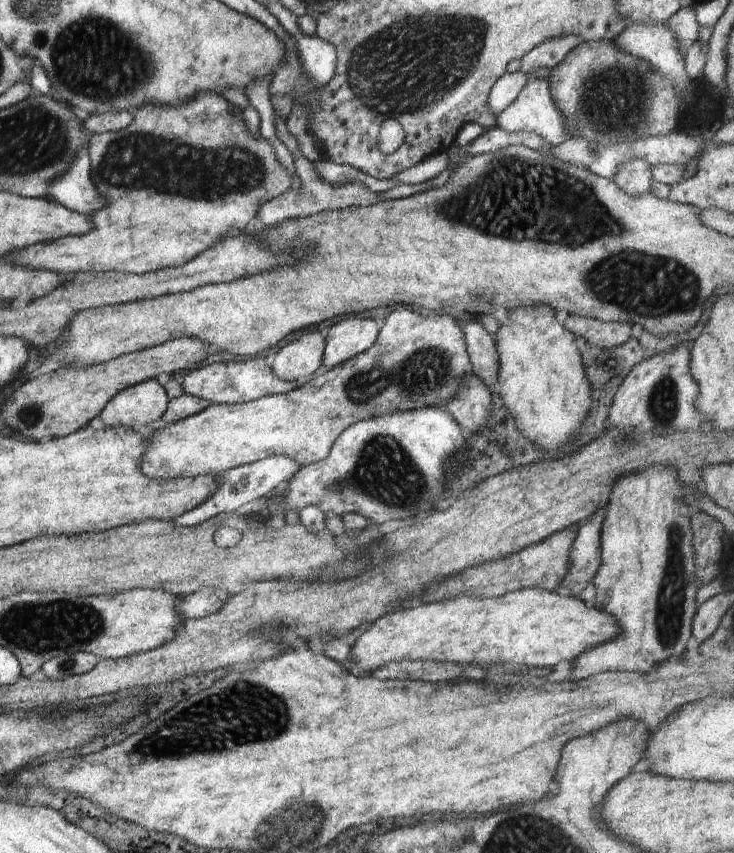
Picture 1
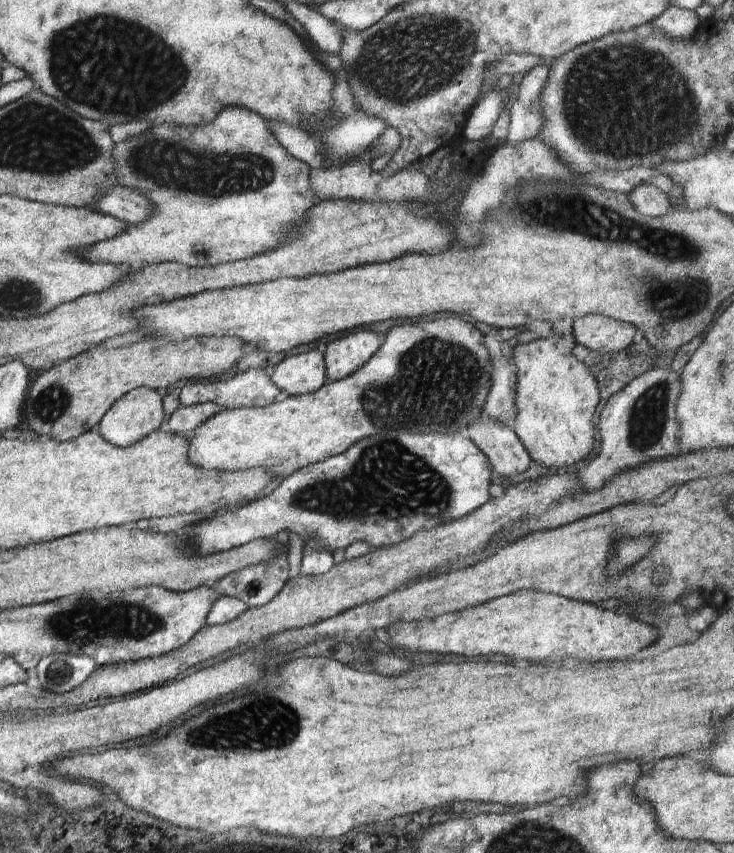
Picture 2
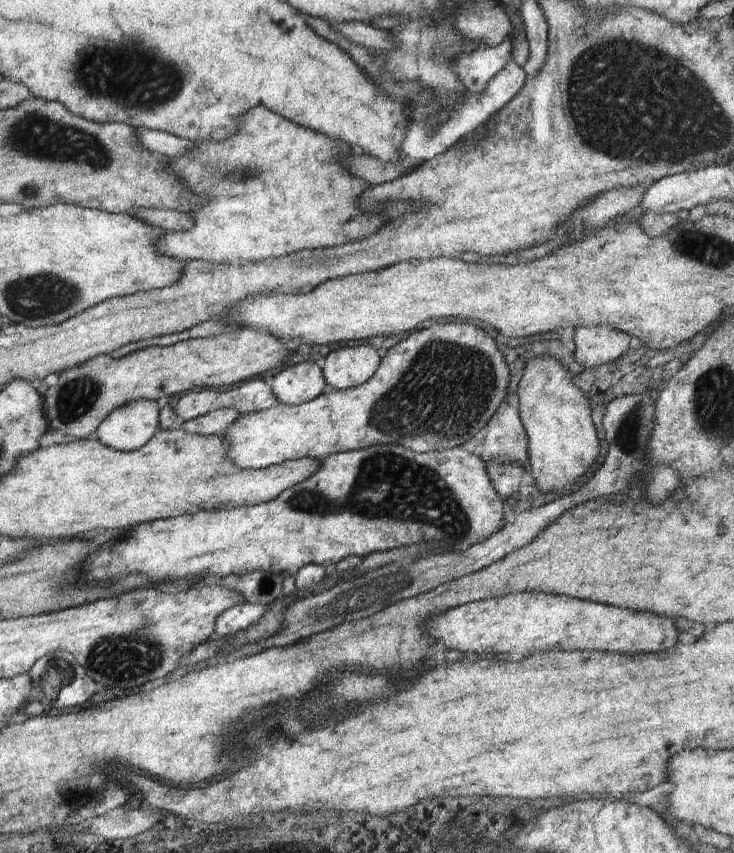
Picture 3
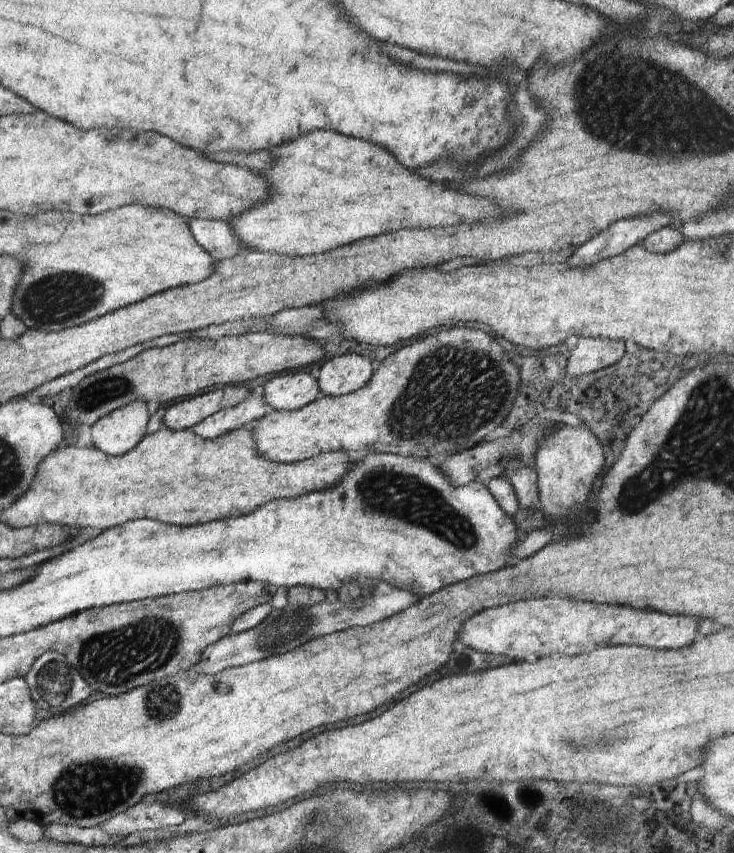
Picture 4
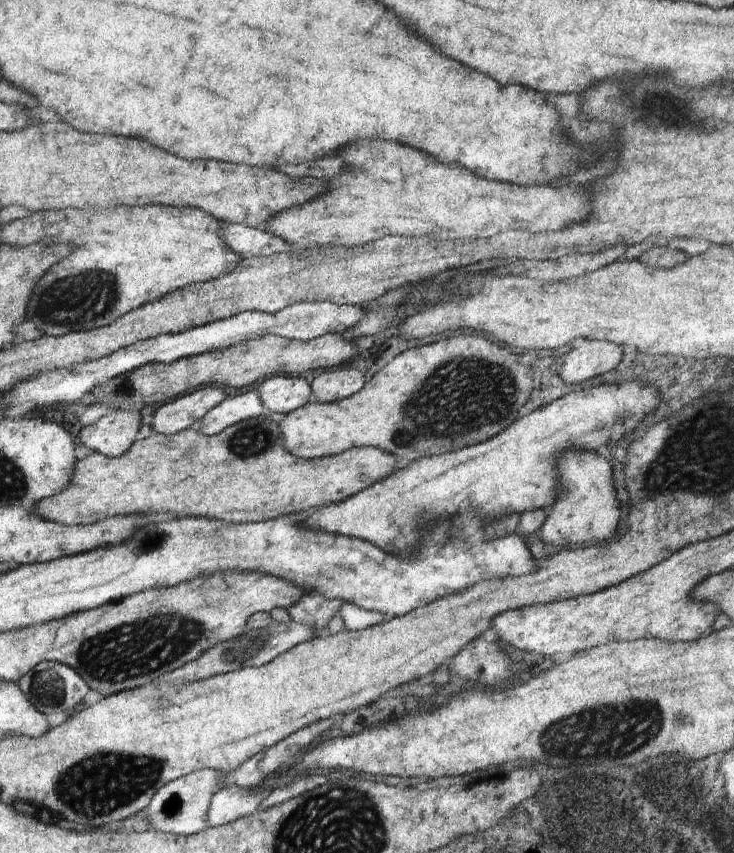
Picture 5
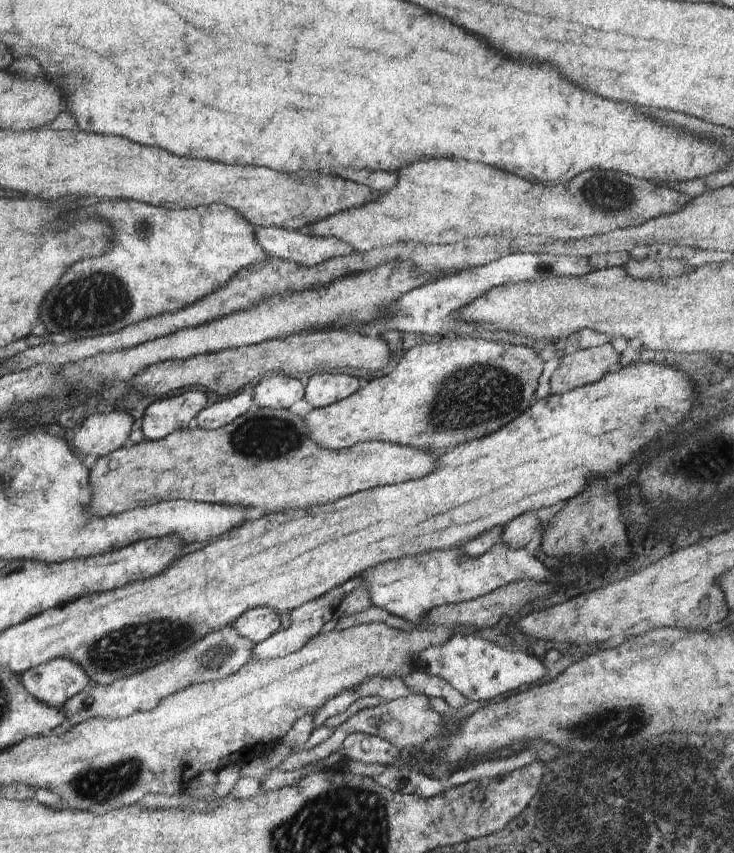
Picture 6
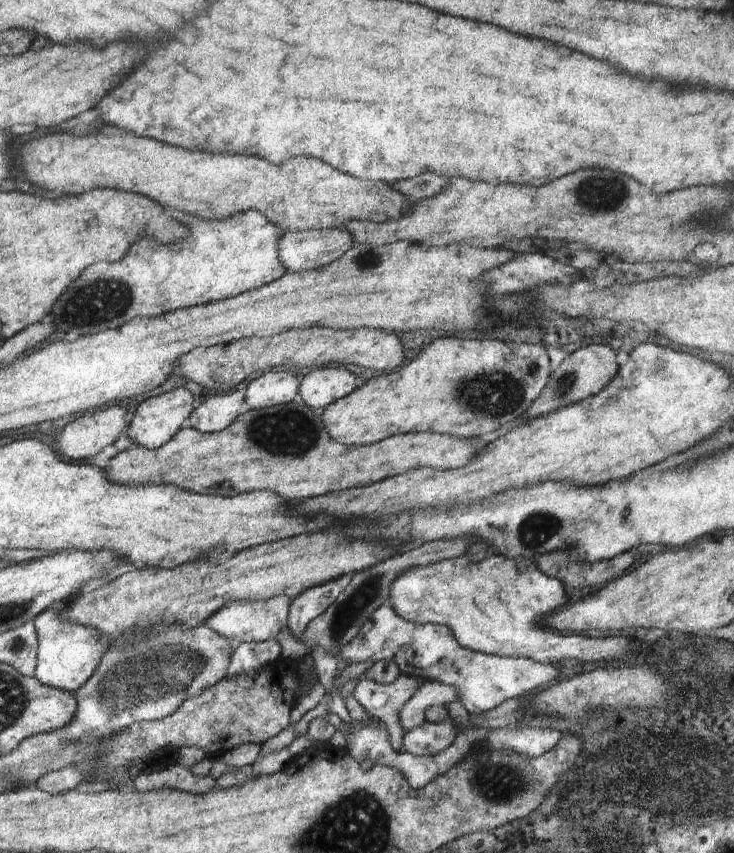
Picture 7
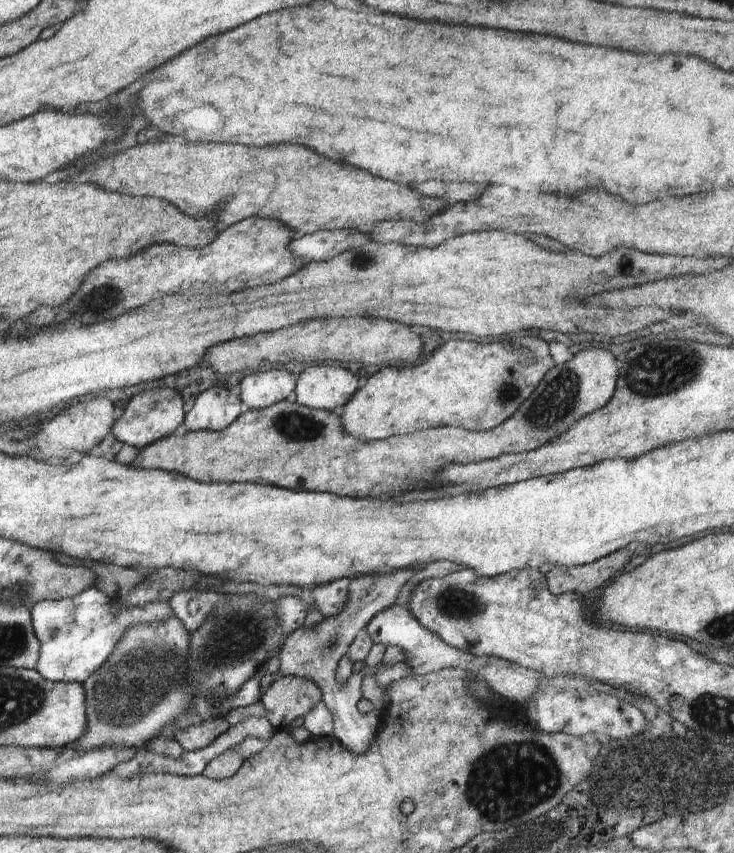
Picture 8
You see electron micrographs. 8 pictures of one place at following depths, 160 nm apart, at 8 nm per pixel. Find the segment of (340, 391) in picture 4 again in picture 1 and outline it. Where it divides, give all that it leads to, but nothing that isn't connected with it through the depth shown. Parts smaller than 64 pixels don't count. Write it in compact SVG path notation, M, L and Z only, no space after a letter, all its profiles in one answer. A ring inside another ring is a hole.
M364 315L349 318L327 328L323 352L323 370L346 363L347 360L366 352L379 335L378 322Z

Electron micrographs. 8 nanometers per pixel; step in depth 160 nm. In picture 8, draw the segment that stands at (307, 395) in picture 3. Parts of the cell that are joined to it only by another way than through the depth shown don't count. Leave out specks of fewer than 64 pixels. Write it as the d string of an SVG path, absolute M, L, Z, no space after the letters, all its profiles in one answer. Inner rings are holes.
M265 368L247 375L240 382L240 395L242 402L252 410L263 408L286 401L294 392L296 380L288 371Z

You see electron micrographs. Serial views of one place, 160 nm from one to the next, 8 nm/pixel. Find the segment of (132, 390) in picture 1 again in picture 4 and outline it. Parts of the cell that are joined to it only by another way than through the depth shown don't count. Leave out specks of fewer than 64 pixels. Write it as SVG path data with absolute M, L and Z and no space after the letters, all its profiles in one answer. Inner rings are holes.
M142 401L113 410L90 427L94 447L108 456L122 456L147 434L148 421L146 404Z

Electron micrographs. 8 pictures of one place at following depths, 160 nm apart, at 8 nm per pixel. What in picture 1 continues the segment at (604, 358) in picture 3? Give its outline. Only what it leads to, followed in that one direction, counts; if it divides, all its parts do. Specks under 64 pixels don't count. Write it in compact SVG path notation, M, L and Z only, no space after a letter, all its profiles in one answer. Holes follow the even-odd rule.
M568 315L563 325L570 332L578 337L584 338L591 345L601 349L611 349L630 340L631 324L606 322L590 317L581 317L578 315Z

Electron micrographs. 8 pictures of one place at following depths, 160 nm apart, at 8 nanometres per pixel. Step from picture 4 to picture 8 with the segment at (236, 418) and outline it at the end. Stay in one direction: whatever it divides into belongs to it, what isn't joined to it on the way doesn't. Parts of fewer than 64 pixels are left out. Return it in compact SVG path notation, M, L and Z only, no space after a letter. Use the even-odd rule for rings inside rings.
M216 385L194 399L192 409L185 414L184 422L190 432L221 431L246 410L246 404L238 395Z

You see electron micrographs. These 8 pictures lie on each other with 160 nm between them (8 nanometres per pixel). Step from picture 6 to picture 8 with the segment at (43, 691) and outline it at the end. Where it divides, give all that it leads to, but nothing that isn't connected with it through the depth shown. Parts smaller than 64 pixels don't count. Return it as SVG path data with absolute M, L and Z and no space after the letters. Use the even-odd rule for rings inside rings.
M84 590L74 598L40 600L30 606L35 636L39 643L39 660L36 671L50 682L78 682L83 684L106 662L114 652L116 642L124 636L126 628L142 624L156 624L174 614L169 602L144 604L134 608L116 610L118 602L113 597L97 590Z

